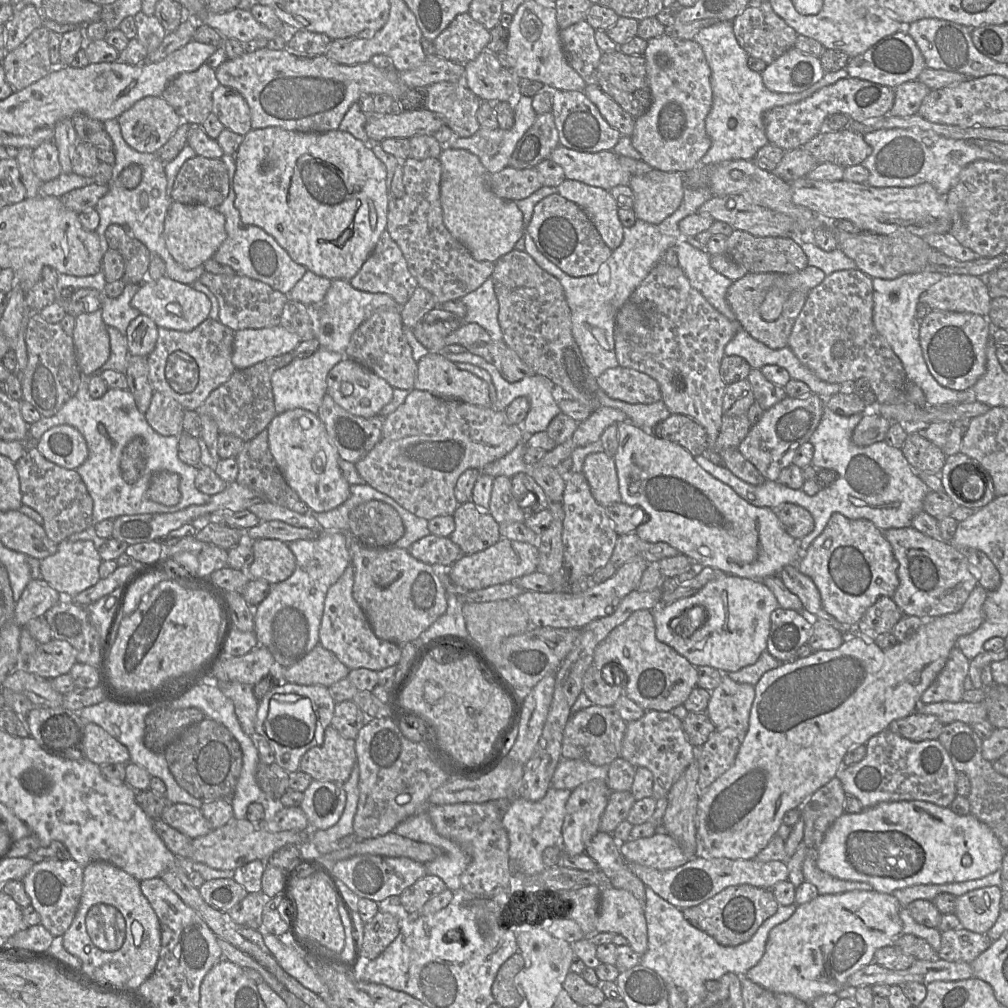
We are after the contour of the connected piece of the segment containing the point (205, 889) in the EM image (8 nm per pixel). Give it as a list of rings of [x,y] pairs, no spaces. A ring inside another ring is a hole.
[[[233,878],[205,881],[199,892],[208,905],[223,912],[228,912],[248,895],[247,890]]]

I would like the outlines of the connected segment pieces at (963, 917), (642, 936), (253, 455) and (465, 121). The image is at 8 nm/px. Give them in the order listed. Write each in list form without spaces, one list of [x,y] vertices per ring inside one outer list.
[[[988,886],[957,897],[955,914],[961,927],[975,933],[987,933],[1001,911],[1001,889]]]
[[[601,889],[597,932],[620,934],[640,957],[647,951],[648,935],[643,905],[629,891]]]
[[[267,429],[245,442],[236,460],[238,463],[237,483],[257,493],[264,502],[277,504],[300,514],[308,513],[308,506],[286,482],[269,449]]]
[[[437,82],[429,85],[426,89],[426,108],[442,116],[445,124],[453,130],[455,136],[463,138],[470,137],[480,129],[477,110],[482,101],[464,82]]]

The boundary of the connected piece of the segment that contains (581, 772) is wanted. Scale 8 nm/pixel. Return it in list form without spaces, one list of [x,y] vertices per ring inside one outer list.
[[[561,759],[551,779],[551,786],[572,791],[594,779],[606,781],[607,776],[608,766],[596,766],[583,760]]]

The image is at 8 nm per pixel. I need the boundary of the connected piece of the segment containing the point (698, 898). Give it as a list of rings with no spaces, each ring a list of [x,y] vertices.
[[[701,855],[691,858],[682,866],[668,870],[657,870],[634,862],[627,862],[627,865],[645,886],[679,909],[697,906],[730,886],[748,884],[772,889],[777,883],[788,880],[788,869],[784,861],[732,860]]]

